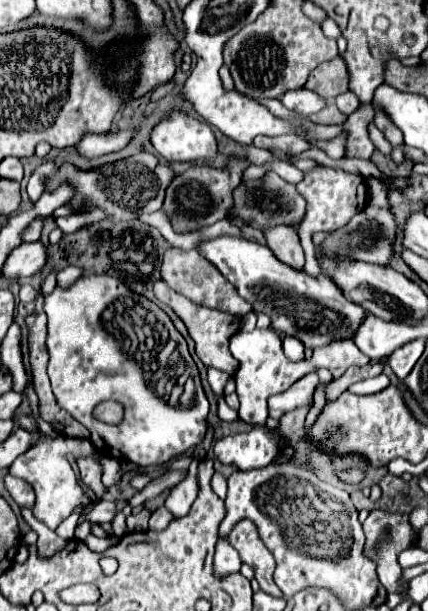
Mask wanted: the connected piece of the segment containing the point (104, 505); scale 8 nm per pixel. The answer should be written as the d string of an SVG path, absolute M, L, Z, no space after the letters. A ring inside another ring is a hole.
M98 501L96 507L92 507L92 511L86 515L86 519L94 523L112 523L114 517L116 517L116 505L110 501Z

